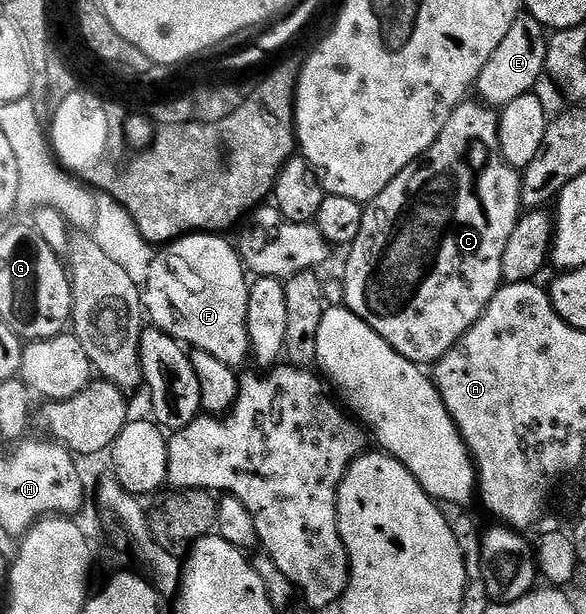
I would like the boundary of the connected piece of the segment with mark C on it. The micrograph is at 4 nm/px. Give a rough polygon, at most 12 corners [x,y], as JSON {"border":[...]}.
{"border":[[464,100],[364,208],[343,297],[434,366],[504,284],[520,170]]}

